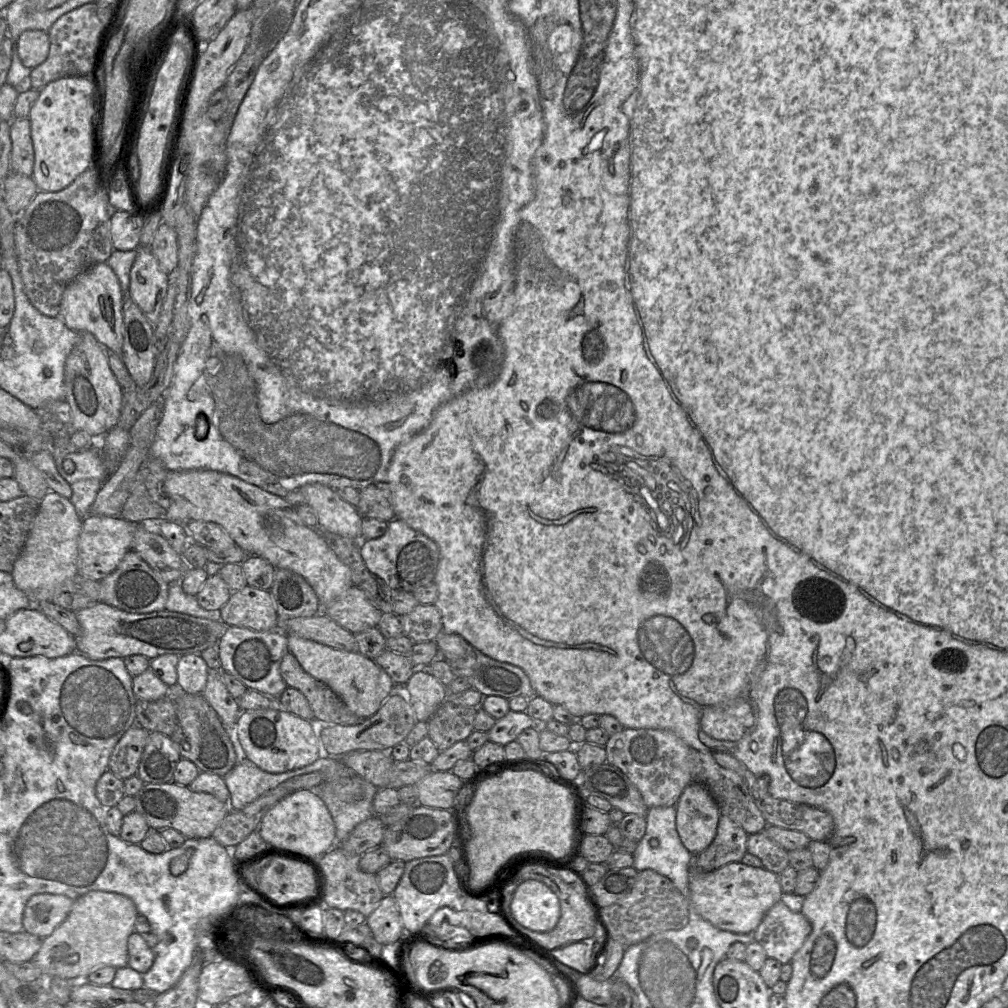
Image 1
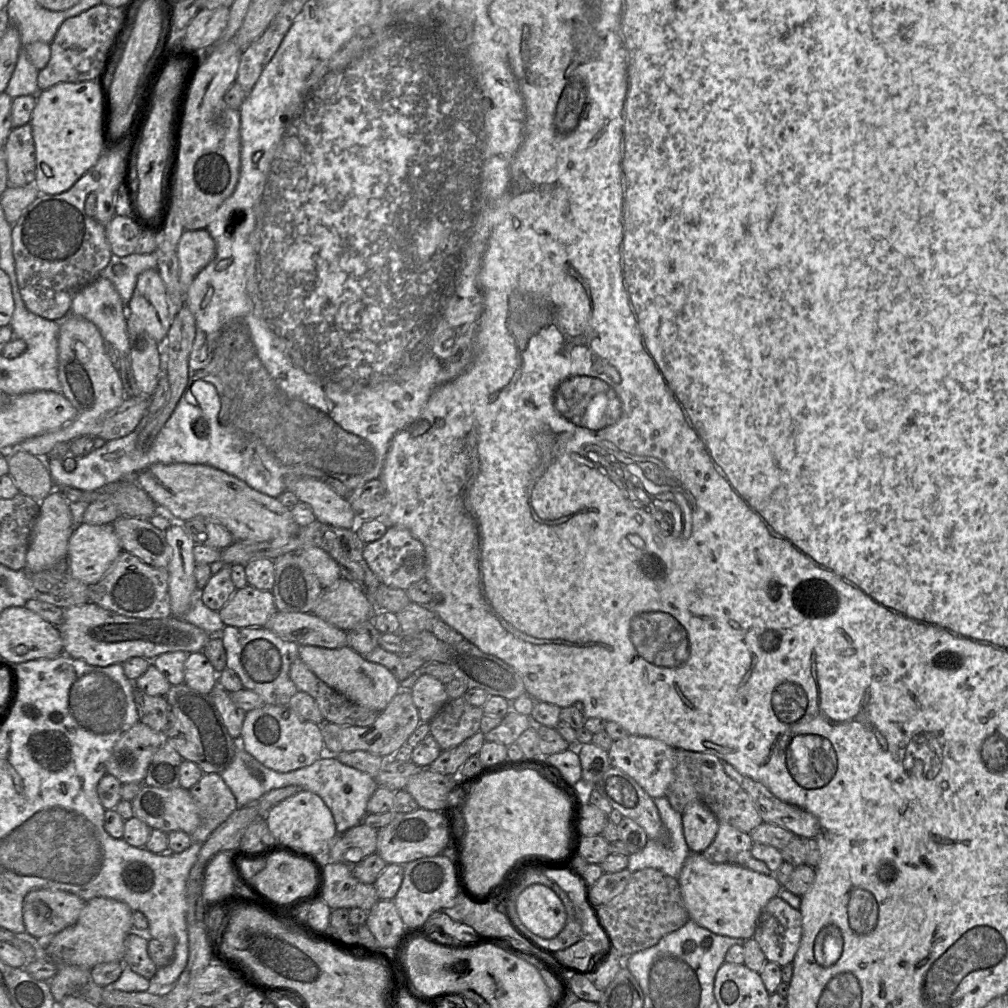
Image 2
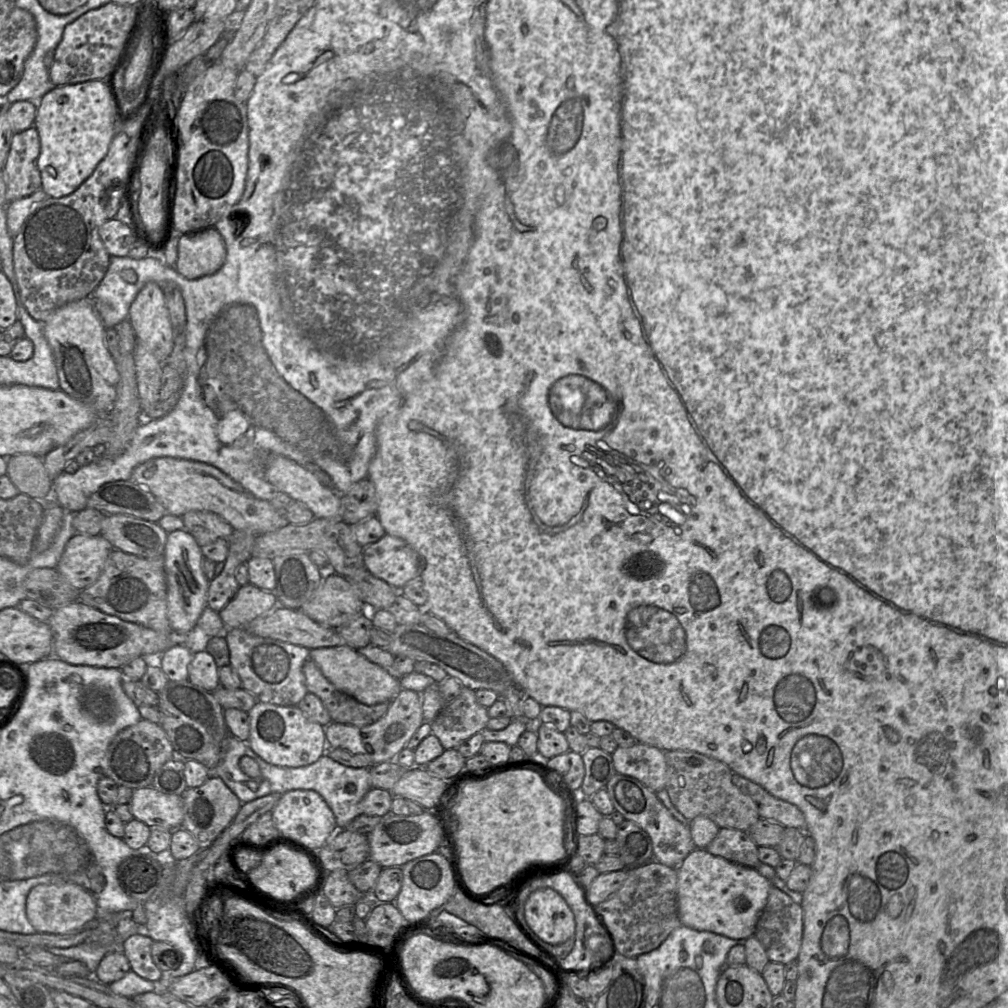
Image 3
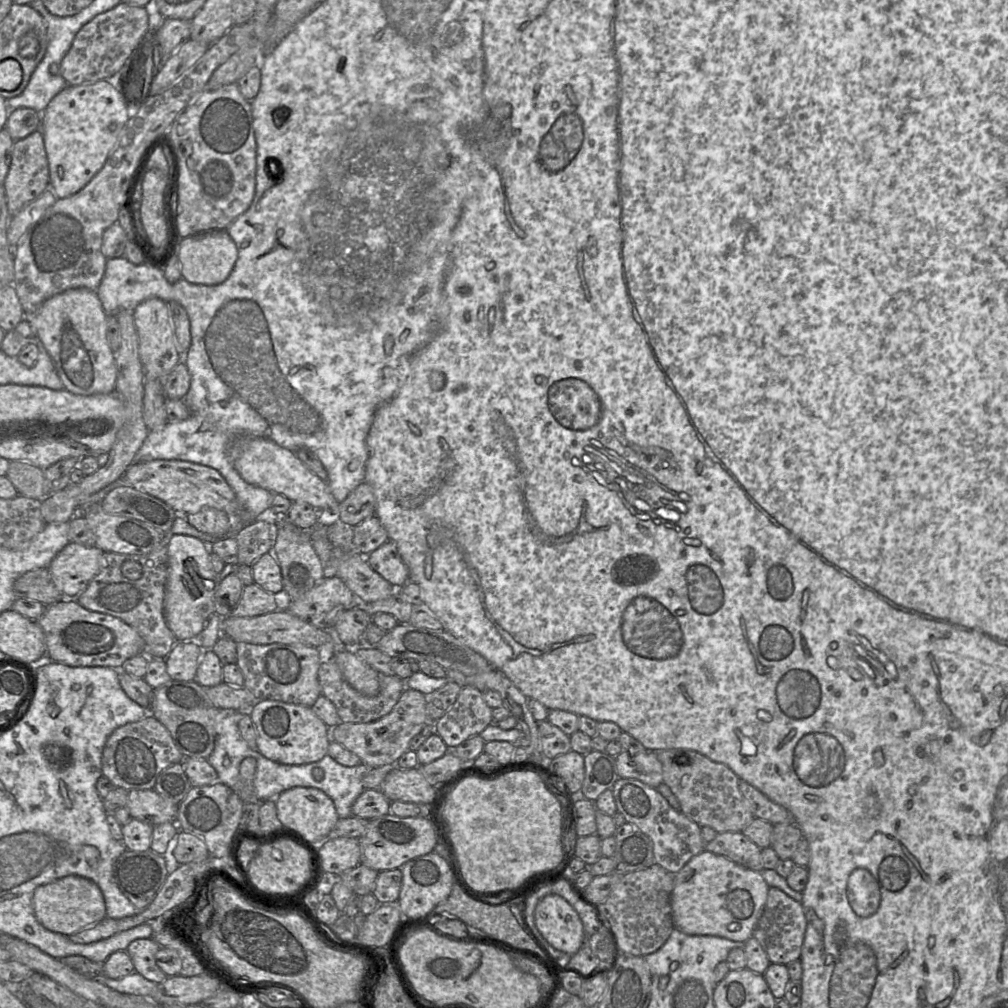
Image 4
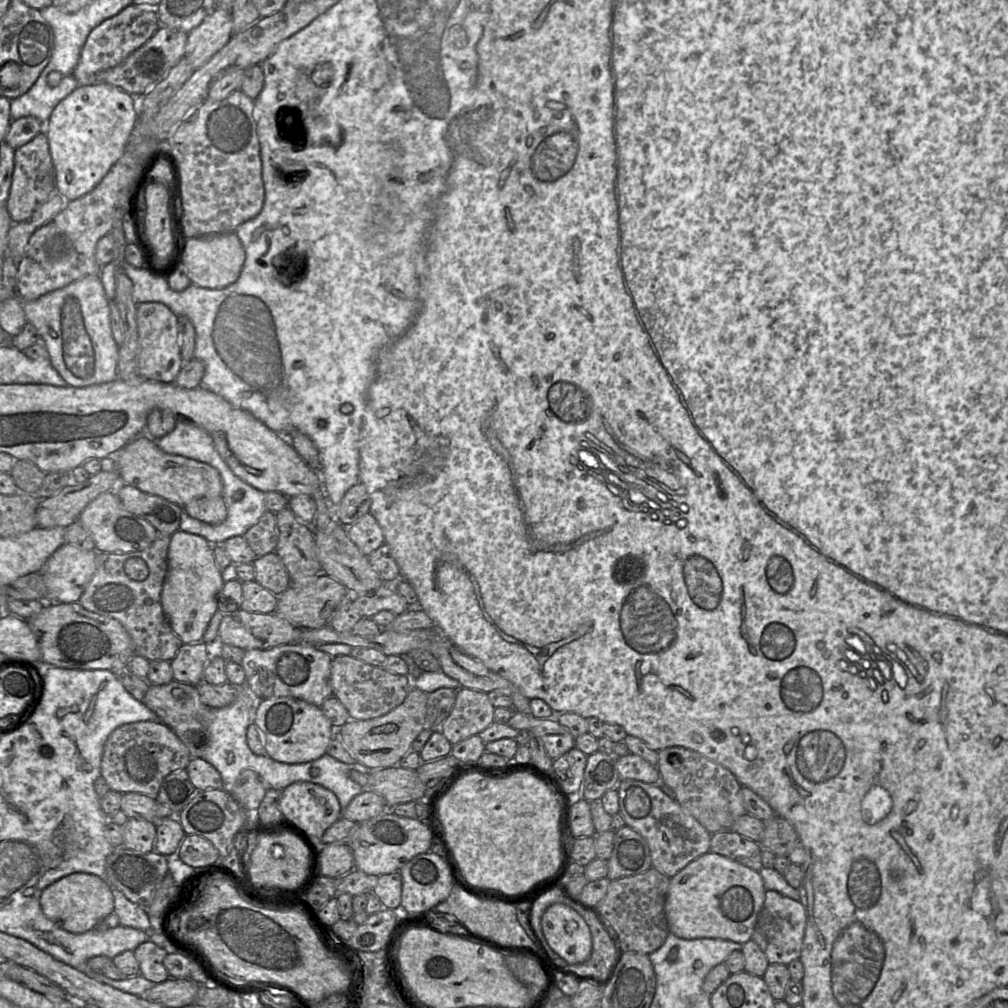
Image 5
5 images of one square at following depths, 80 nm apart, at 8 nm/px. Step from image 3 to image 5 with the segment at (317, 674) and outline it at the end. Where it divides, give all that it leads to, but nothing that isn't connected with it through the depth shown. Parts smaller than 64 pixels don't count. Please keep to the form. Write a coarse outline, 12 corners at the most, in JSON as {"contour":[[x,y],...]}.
{"contour":[[351,655],[332,658],[330,683],[351,720],[403,703],[412,679]]}

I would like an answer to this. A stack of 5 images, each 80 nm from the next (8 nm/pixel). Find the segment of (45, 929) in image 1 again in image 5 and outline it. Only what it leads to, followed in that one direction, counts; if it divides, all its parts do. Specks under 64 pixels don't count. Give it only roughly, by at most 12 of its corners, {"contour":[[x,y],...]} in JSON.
{"contour":[[72,873],[39,903],[58,927],[85,933],[112,915],[109,885]]}

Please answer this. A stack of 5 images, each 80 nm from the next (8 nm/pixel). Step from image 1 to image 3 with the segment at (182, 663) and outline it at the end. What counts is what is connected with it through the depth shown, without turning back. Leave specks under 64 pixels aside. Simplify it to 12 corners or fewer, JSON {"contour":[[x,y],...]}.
{"contour":[[199,642],[188,680],[209,692],[220,686],[219,668]]}

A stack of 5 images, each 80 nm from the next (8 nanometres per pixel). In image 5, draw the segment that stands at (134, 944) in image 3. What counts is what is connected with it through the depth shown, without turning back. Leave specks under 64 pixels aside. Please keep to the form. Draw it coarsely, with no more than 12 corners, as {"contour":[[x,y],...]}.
{"contour":[[152,941],[133,952],[139,975],[154,984],[170,978],[163,965],[168,954]]}

